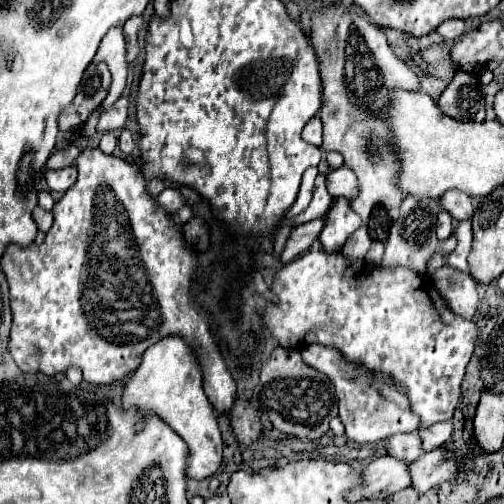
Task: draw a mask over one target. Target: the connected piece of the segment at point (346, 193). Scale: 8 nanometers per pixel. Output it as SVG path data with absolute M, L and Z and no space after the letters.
M342 166L342 168L336 168L336 170L330 170L326 174L326 184L328 184L328 190L334 198L354 198L358 194L358 182L356 182L356 176L350 168Z

